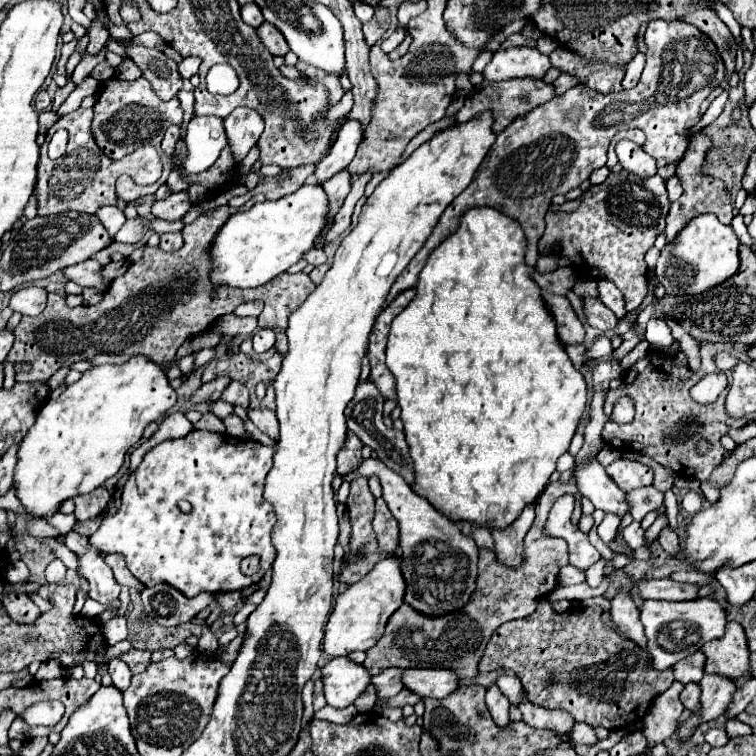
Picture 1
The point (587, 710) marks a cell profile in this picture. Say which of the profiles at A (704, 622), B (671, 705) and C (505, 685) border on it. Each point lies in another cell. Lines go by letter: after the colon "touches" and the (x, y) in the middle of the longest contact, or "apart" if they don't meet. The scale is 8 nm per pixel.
A: touches (658, 669)
B: touches (655, 698)
C: touches (520, 682)

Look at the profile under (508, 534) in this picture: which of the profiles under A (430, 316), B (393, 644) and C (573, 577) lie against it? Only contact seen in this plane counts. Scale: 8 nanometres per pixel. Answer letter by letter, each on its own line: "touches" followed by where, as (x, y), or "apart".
A: touches (511, 520)
B: touches (522, 544)
C: apart

